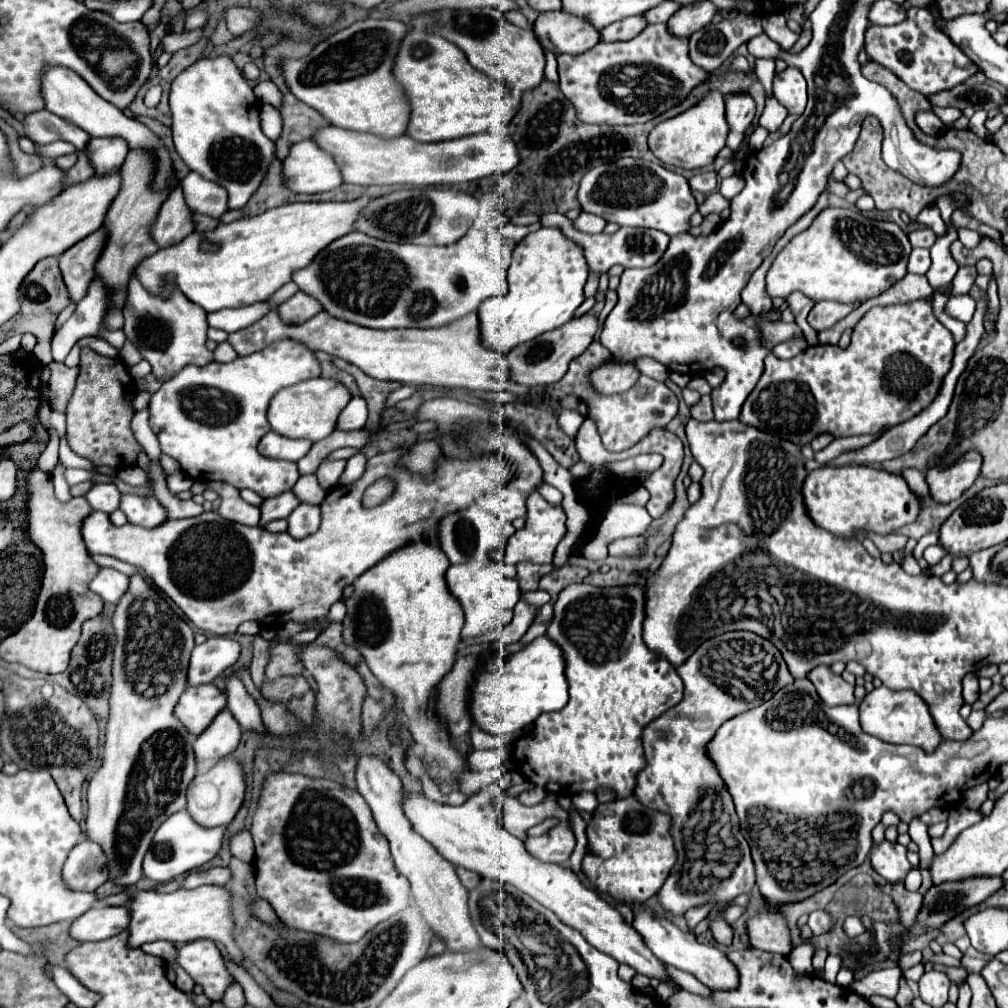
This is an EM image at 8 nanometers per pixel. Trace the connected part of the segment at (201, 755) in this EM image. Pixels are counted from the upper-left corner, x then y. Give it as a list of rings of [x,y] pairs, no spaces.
[[[224,708],[212,720],[212,724],[196,738],[196,742],[192,746],[196,760],[214,762],[214,760],[228,756],[230,752],[236,750],[236,746],[240,742],[240,734],[242,734],[240,724],[232,718],[232,712],[228,708]]]

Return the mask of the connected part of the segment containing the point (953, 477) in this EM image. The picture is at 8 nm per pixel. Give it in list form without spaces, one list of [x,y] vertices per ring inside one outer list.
[[[968,452],[954,466],[948,468],[930,468],[926,472],[926,482],[930,488],[930,496],[938,504],[948,504],[958,500],[964,490],[972,486],[978,478],[982,458],[978,452]]]

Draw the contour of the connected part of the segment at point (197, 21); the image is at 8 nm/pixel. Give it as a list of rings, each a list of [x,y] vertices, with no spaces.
[[[194,12],[186,18],[184,22],[184,30],[196,30],[196,28],[202,28],[202,24],[206,22],[206,14],[204,12]]]

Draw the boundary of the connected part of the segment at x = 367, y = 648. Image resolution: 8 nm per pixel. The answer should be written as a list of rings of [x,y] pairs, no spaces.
[[[418,540],[410,542],[394,552],[390,556],[382,558],[374,568],[368,568],[362,576],[354,580],[354,592],[350,598],[344,600],[348,612],[342,620],[344,632],[342,638],[346,644],[356,646],[356,650],[364,656],[368,668],[374,672],[374,676],[394,692],[394,696],[404,700],[404,714],[410,718],[408,730],[412,732],[412,738],[416,744],[422,746],[422,756],[442,780],[452,780],[458,772],[466,770],[466,764],[460,756],[460,752],[454,748],[452,740],[444,732],[442,724],[428,712],[428,702],[434,694],[436,684],[442,680],[446,672],[450,672],[458,644],[460,644],[460,630],[464,624],[462,616],[462,604],[450,596],[446,588],[446,568],[450,566],[450,560],[446,560],[446,554],[442,552],[438,542],[432,540]]]

